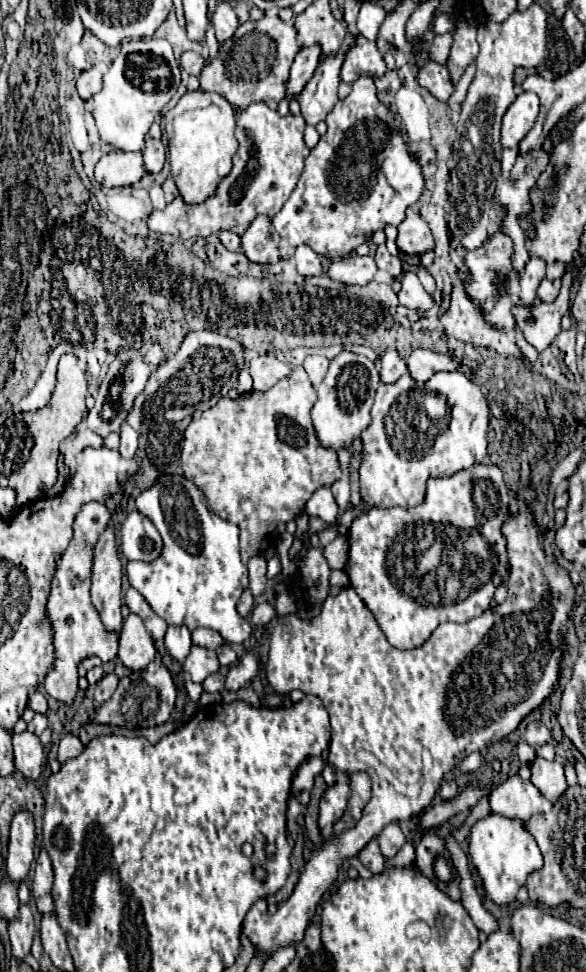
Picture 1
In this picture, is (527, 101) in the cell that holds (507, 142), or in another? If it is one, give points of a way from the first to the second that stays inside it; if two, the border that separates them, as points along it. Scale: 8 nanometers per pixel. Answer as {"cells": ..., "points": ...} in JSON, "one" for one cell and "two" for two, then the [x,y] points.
{"cells":"one","points":[[511,132]]}

